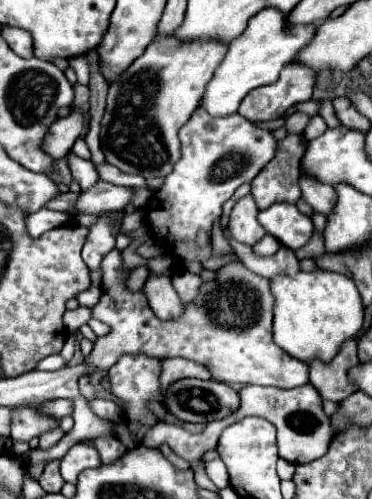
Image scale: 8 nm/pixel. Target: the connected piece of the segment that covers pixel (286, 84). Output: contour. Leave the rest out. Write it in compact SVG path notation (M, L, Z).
M299 64L285 66L281 78L273 86L261 86L261 90L253 90L253 94L243 98L239 114L251 122L277 120L293 104L307 102L311 98L313 84L313 70Z

